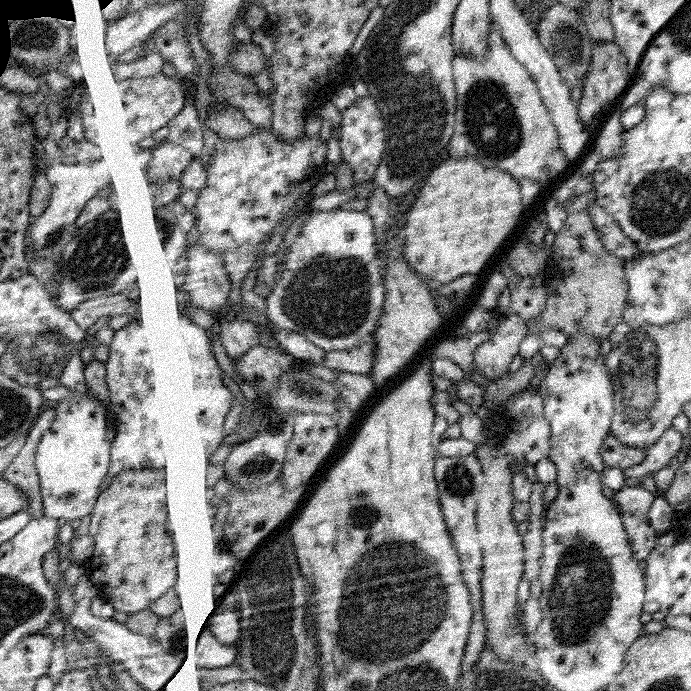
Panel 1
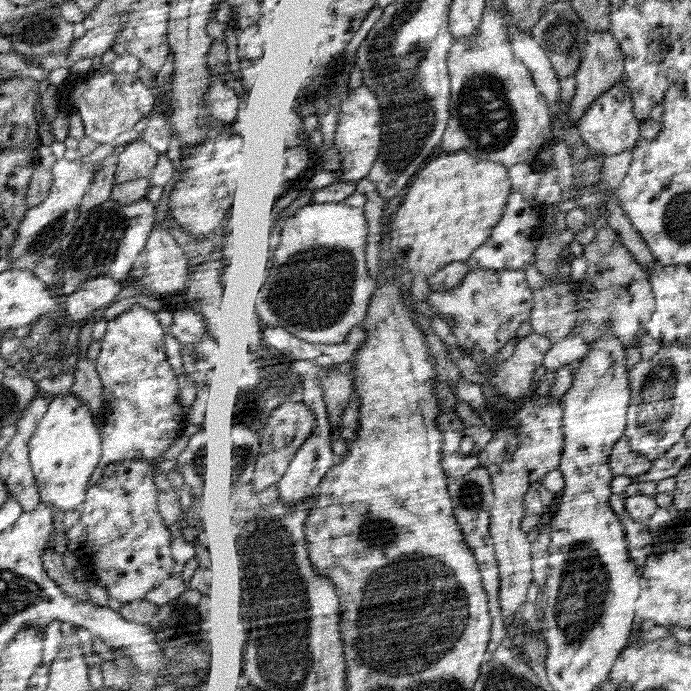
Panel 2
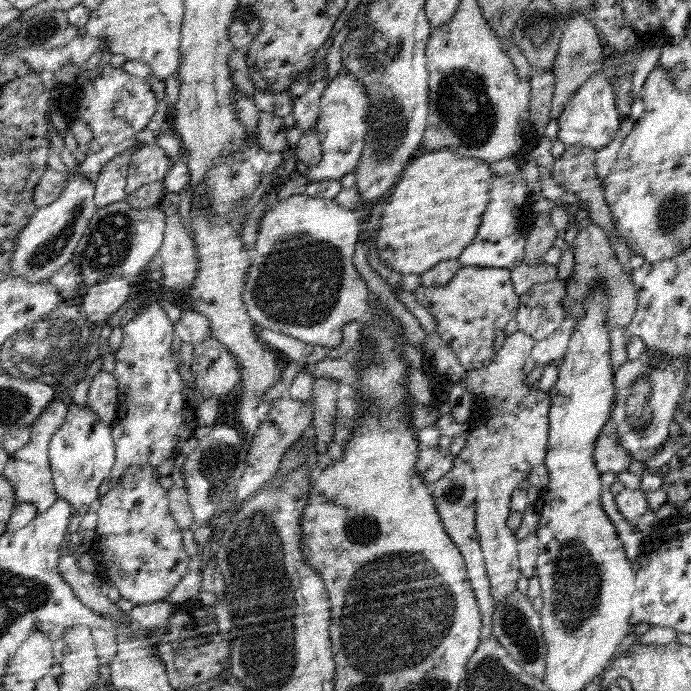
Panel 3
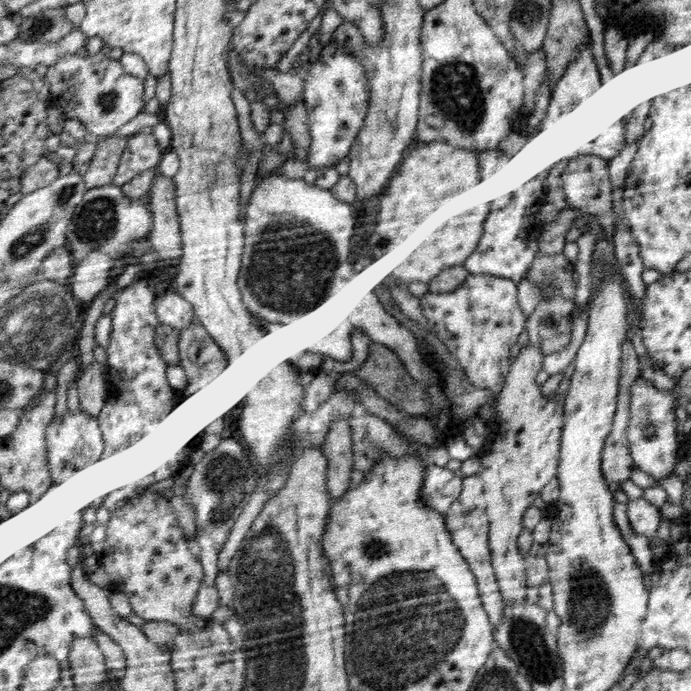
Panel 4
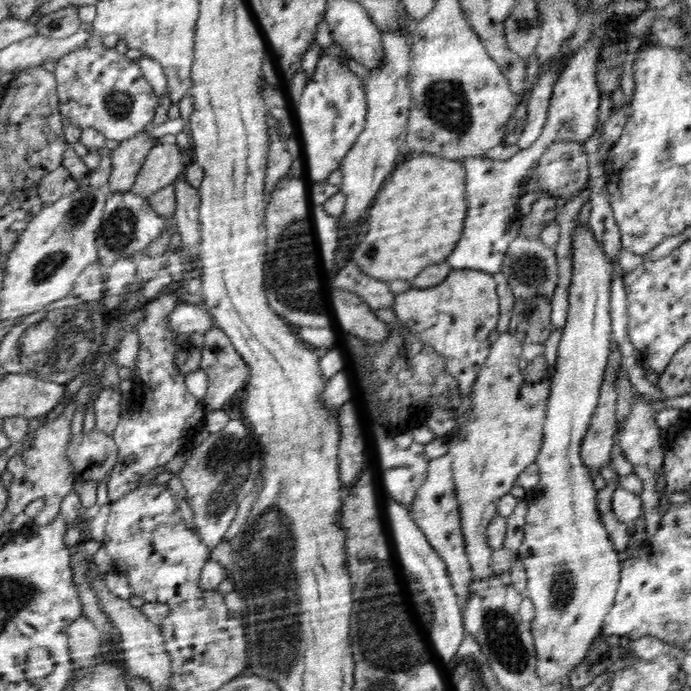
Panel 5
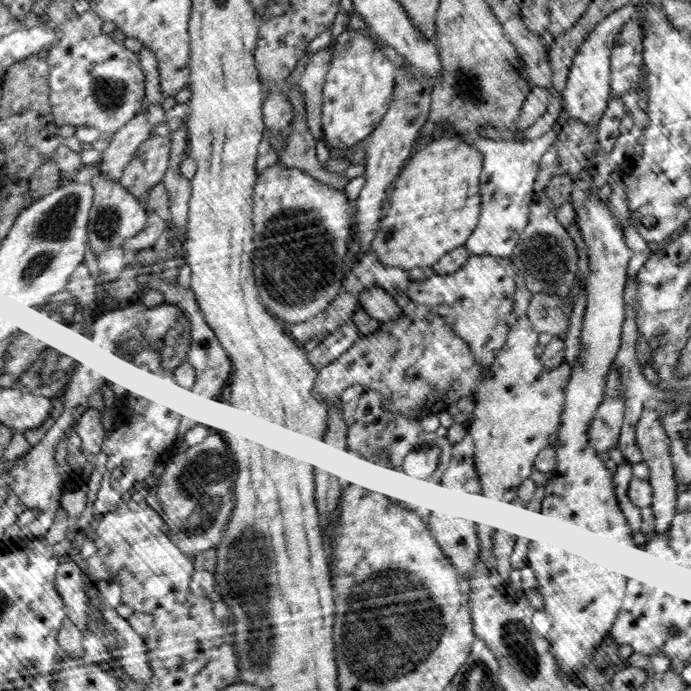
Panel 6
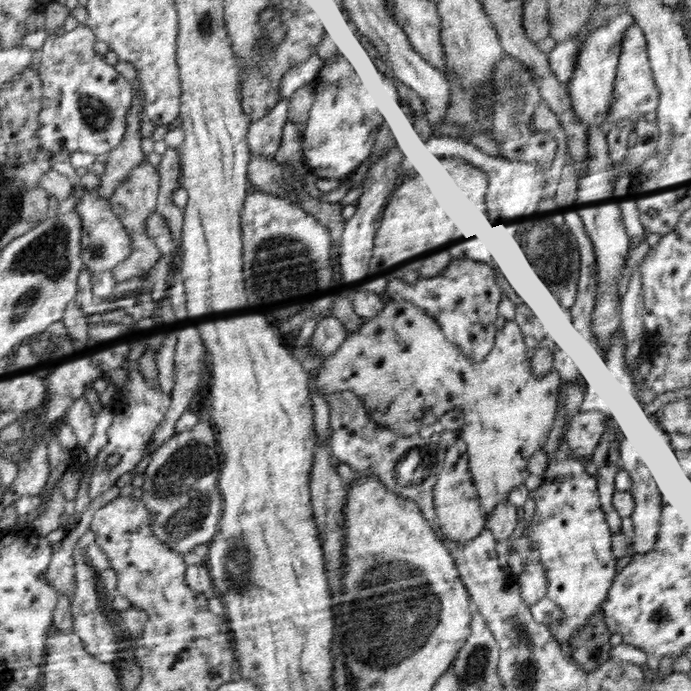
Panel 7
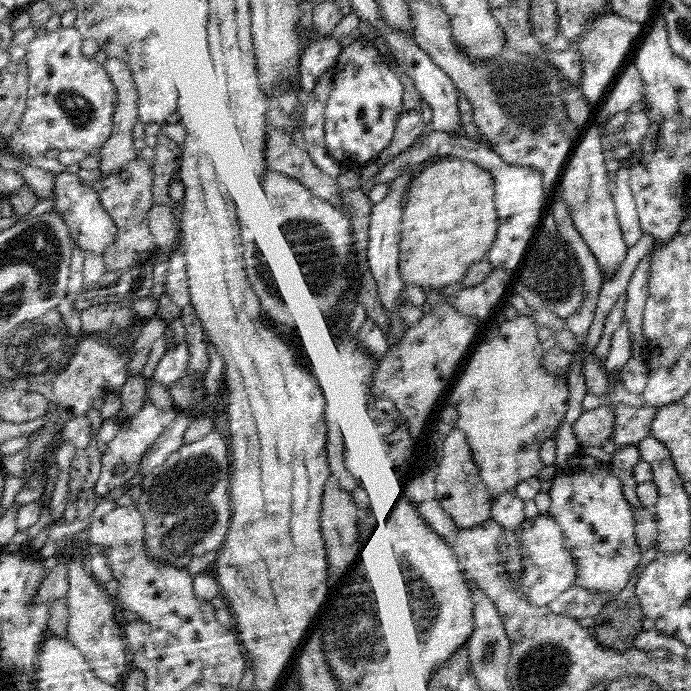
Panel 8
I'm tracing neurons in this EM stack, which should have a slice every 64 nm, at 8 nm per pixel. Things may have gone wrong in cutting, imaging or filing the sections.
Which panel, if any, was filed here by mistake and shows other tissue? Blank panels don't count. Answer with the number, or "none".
none

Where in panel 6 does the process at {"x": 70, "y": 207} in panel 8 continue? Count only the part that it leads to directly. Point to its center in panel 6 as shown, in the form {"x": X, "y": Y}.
{"x": 118, "y": 216}

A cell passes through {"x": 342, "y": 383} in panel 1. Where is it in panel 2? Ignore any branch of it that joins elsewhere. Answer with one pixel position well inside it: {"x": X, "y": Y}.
{"x": 337, "y": 387}

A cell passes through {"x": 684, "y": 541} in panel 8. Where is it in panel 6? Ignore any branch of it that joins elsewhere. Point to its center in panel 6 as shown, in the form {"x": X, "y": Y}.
{"x": 652, "y": 440}

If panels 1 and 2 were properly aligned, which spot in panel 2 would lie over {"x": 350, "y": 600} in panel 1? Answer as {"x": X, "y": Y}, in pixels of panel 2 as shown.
{"x": 371, "y": 611}

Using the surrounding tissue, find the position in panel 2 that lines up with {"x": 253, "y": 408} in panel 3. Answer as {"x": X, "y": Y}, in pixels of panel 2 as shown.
{"x": 263, "y": 409}

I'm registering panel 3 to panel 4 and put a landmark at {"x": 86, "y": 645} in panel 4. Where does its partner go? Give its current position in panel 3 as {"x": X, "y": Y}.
{"x": 77, "y": 631}

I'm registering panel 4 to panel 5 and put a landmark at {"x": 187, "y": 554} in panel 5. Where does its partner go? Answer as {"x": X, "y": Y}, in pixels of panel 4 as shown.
{"x": 187, "y": 574}

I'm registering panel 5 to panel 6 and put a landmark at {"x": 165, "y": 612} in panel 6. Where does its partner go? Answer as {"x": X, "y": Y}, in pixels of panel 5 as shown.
{"x": 178, "y": 603}

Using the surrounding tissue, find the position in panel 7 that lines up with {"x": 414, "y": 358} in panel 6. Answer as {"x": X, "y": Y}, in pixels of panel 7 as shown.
{"x": 402, "y": 362}

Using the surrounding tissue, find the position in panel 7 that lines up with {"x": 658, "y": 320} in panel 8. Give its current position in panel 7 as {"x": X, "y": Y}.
{"x": 656, "y": 310}

